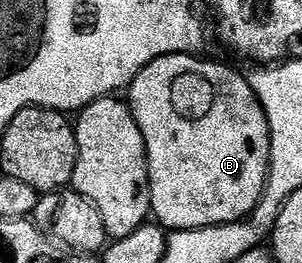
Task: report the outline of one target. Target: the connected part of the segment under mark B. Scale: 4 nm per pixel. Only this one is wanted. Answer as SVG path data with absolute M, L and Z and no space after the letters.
M171 53L160 57L155 65L147 65L126 90L126 104L131 109L138 127L142 131L142 139L146 143L146 151L148 152L148 178L152 192L151 216L168 231L225 225L249 217L256 204L259 203L260 197L264 193L264 184L268 181L270 130L268 130L268 120L262 111L260 100L254 95L248 78L243 72L241 74L235 73L228 65L219 65L216 61L203 61L202 58L203 56L191 53Z

